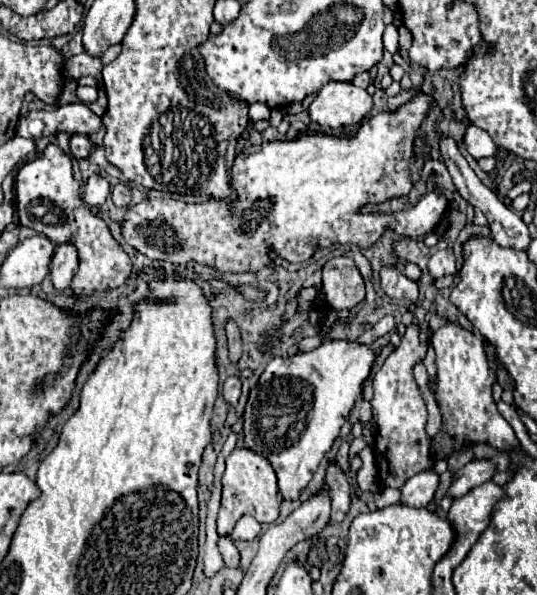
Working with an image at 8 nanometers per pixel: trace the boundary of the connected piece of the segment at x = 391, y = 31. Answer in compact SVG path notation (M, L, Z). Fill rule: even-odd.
M389 24L389 26L385 28L383 42L385 42L385 48L387 48L391 54L397 52L397 46L399 46L399 34L397 34L397 26L395 26L395 24Z

